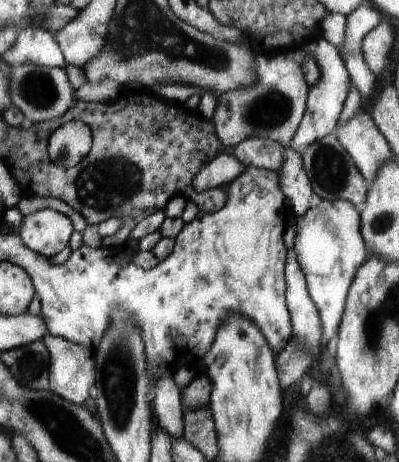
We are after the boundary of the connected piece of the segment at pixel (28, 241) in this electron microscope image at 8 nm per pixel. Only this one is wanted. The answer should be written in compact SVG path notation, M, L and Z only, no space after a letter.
M42 208L23 215L17 235L27 249L52 259L69 245L73 231L73 224L65 214Z

